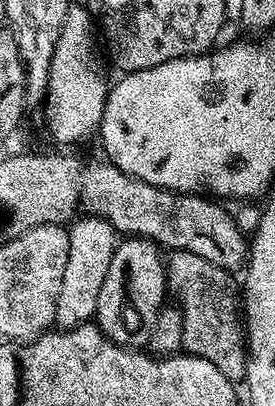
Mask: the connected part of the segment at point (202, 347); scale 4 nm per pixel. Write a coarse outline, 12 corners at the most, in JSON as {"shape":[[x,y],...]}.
{"shape":[[170,251],[182,349],[245,379],[239,288],[199,254]]}

